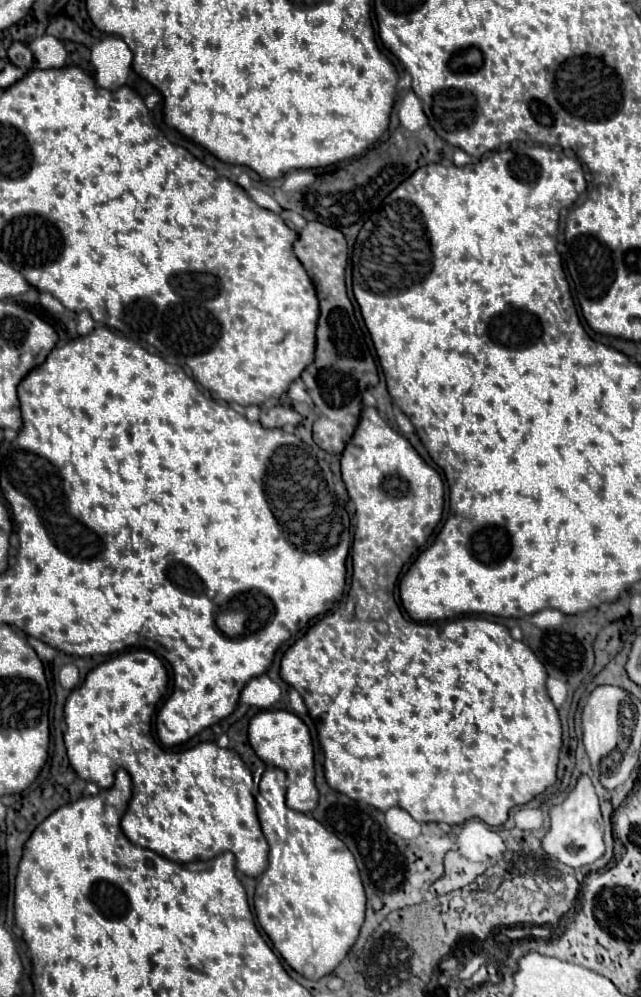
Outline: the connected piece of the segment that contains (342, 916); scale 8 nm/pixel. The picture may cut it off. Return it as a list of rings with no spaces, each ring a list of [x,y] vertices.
[[[258,793],[256,807],[269,843],[269,865],[254,896],[259,925],[291,969],[319,981],[349,953],[365,919],[365,889],[355,857],[317,819],[289,809],[283,799],[271,803]]]

